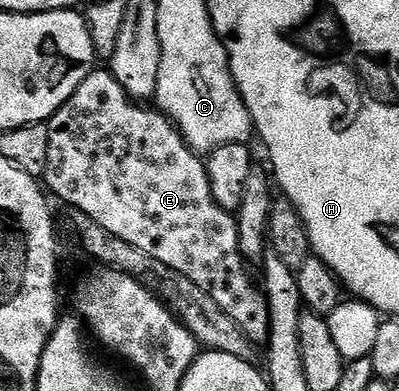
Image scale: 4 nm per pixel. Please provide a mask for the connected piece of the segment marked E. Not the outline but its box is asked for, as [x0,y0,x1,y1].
[44,68,270,344]

